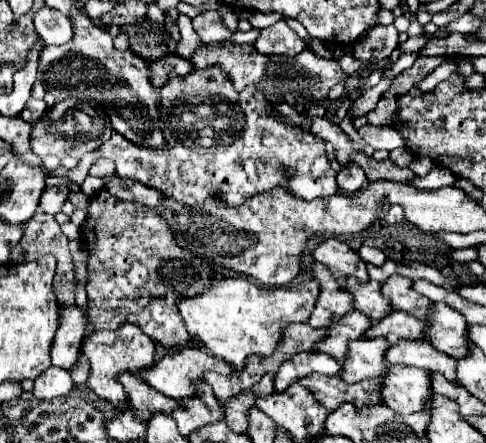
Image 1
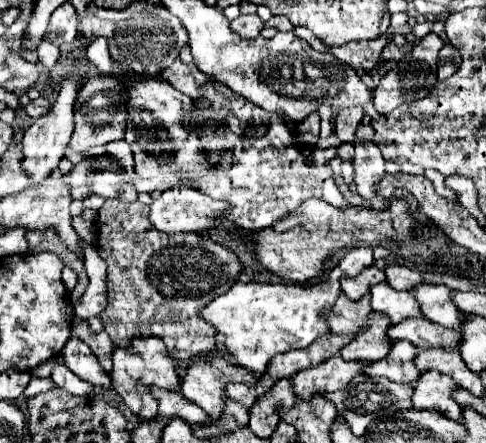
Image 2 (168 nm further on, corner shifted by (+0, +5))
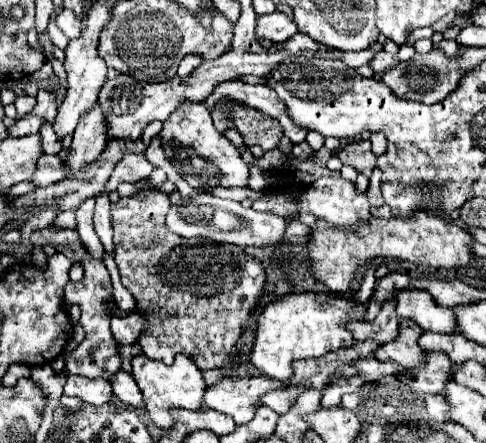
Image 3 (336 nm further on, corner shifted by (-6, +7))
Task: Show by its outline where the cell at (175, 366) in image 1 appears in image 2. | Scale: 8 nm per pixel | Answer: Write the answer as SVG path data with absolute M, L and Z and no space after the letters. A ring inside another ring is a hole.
M198 358L182 376L182 396L206 410L214 420L224 412L226 386L228 382L240 382L246 386L258 386L258 378L230 360L216 358Z

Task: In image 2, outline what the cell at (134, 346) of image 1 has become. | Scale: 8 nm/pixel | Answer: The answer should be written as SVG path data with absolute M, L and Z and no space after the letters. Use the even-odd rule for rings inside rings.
M134 338L134 342L130 342L130 350L122 350L116 346L112 362L114 362L114 370L110 374L112 388L122 396L124 404L146 422L154 420L158 410L158 400L152 396L150 388L158 386L170 392L180 388L180 376L176 372L178 364L168 356L168 350L160 338Z

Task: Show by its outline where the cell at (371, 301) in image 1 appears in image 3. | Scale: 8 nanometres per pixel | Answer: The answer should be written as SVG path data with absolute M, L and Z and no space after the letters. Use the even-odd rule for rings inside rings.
M396 290L394 292L396 314L400 318L414 320L420 328L430 332L454 332L456 316L450 308L438 306L432 296L420 290Z

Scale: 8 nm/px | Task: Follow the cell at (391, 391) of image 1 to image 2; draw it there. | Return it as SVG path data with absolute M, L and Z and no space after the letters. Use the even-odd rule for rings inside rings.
M436 370L424 372L422 378L418 380L418 386L414 386L414 396L412 396L414 408L416 410L436 410L444 414L446 418L458 424L464 424L462 408L452 398L456 390L458 390L458 384L446 378L446 374L438 374Z

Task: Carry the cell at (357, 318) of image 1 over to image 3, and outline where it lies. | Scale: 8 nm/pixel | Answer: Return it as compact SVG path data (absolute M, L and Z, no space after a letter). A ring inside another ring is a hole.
M400 320L400 336L388 344L380 344L376 350L378 360L394 360L402 368L412 368L422 358L422 348L418 346L418 336L424 330L418 328L418 324L412 324L412 320Z

